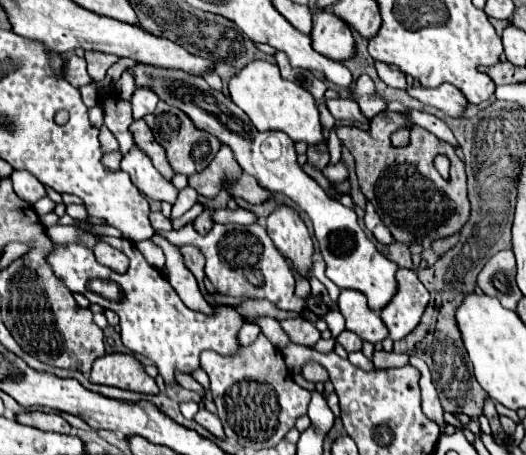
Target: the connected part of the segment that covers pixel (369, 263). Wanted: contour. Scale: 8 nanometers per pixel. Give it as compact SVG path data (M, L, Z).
M135 63L127 71L133 75L135 87L151 89L161 101L167 101L167 105L177 107L187 117L191 117L191 123L197 129L211 133L219 139L221 145L227 145L233 151L233 157L241 165L241 169L257 177L257 181L265 189L273 193L283 193L293 203L297 203L313 221L315 237L319 241L321 255L327 263L327 277L339 289L361 291L367 297L367 305L375 313L381 313L381 309L395 295L395 271L399 267L387 257L383 257L367 239L367 235L357 223L357 215L353 209L327 197L327 193L307 173L303 173L303 169L297 163L295 143L285 133L257 131L251 125L251 119L239 107L235 107L233 101L229 101L223 95L223 91L211 89L201 75L193 75L181 69L159 69L143 63Z

